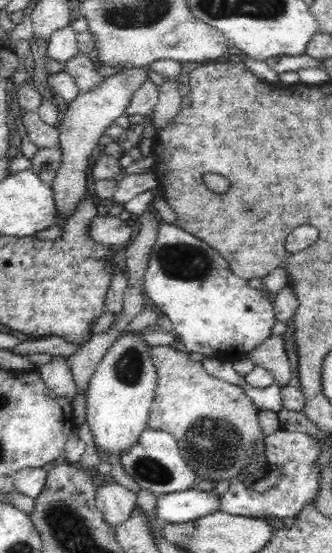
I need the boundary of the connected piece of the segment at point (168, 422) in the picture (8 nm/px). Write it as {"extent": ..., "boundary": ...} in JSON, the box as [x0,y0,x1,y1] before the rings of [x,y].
{"extent":[148,345,265,481],"boundary":[[[169,345],[151,347],[149,354],[157,370],[157,385],[153,406],[149,412],[148,427],[166,431],[177,441],[181,457],[197,474],[199,481],[241,481],[243,470],[255,455],[257,442],[263,442],[265,438],[258,421],[260,410],[253,400],[243,388],[209,375],[202,362],[192,361],[188,352],[180,352]]]}

